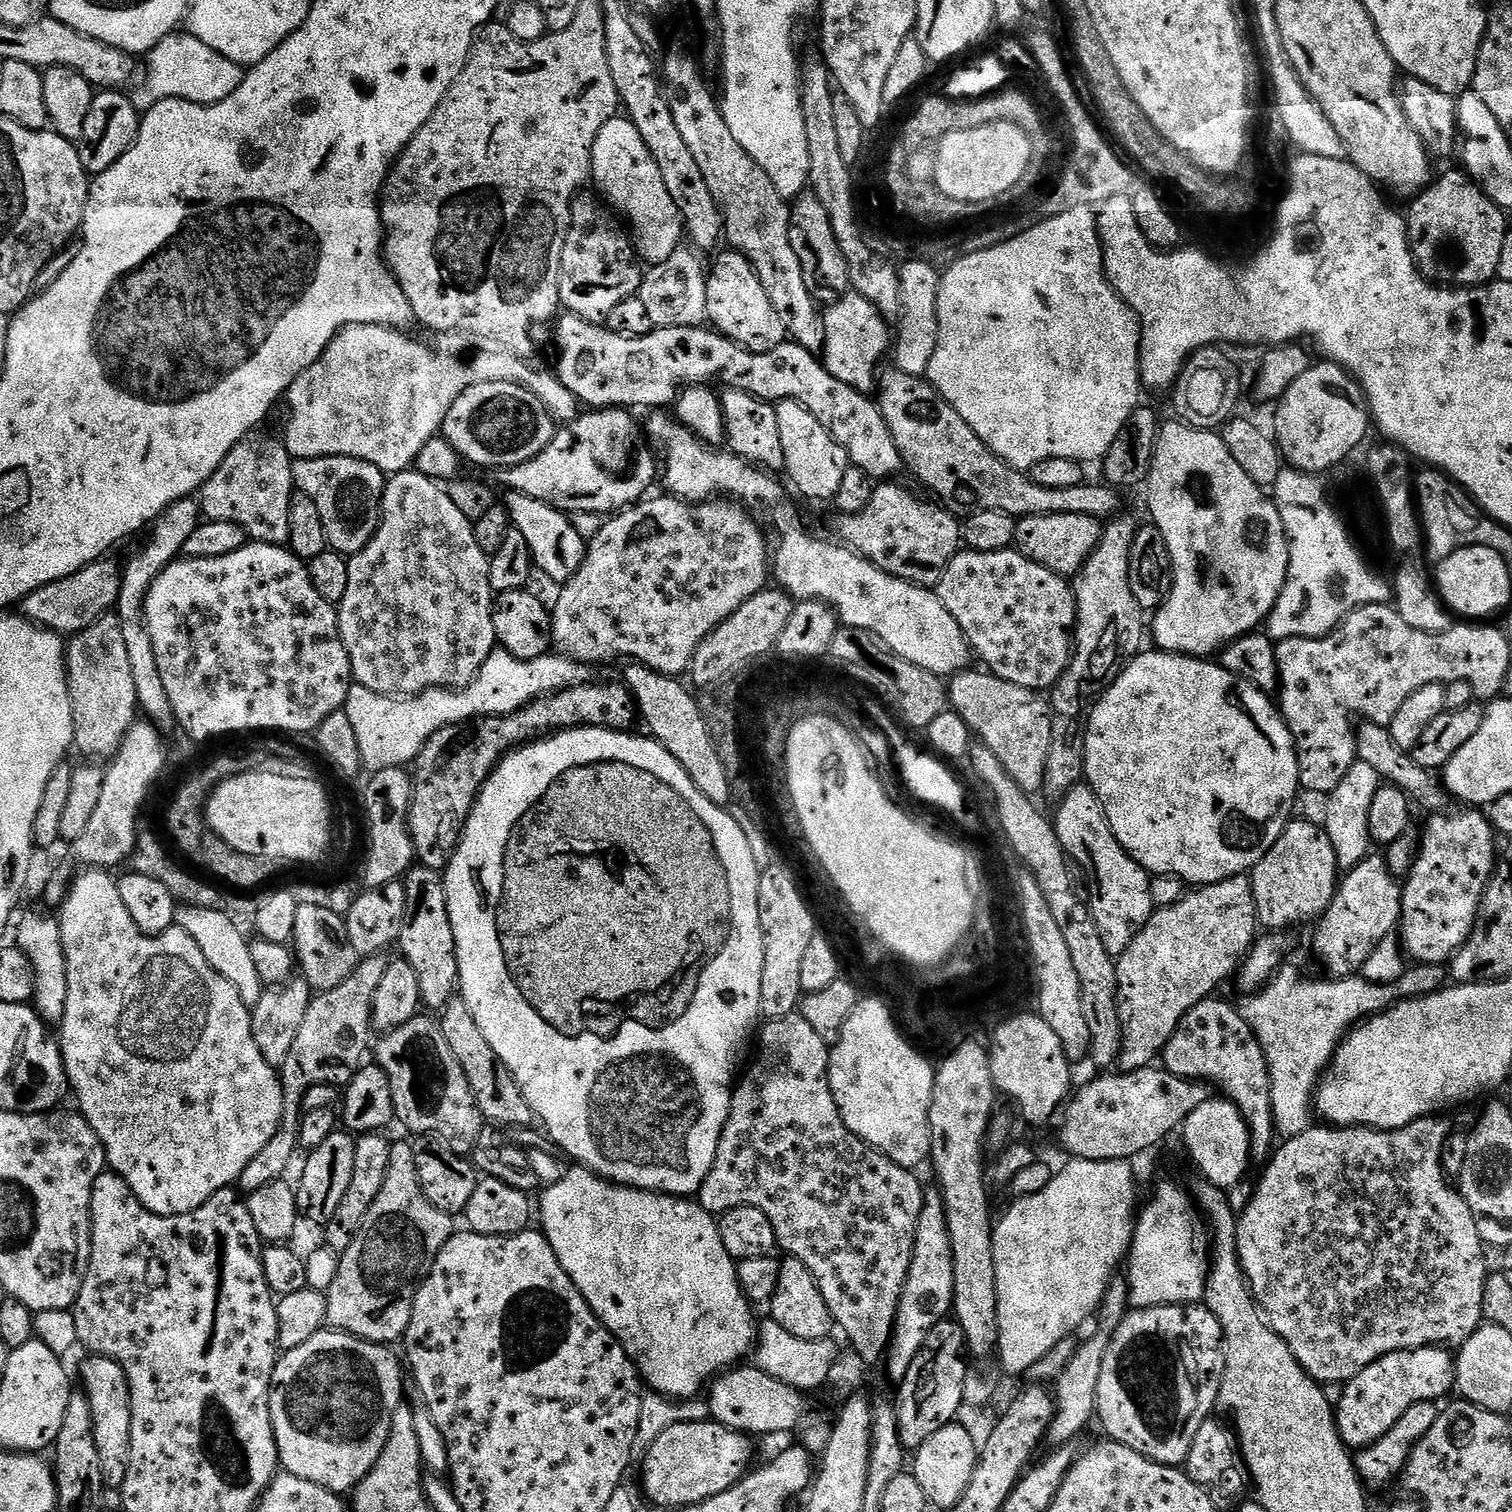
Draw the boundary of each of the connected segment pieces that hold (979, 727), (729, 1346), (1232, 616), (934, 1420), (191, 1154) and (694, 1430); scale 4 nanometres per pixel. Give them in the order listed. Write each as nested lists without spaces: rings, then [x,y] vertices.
[[[965,670],[951,677],[946,688],[951,711],[958,713],[973,737],[998,756],[998,762],[1018,782],[1023,792],[1036,794],[1043,789],[1046,758],[1052,741],[1052,705],[1039,692],[1014,686],[987,670]]]
[[[572,1166],[572,1169],[567,1172],[568,1169],[559,1179],[547,1185],[543,1189],[544,1197],[541,1198],[540,1204],[538,1200],[538,1220],[544,1223],[543,1234],[550,1242],[550,1246],[554,1246],[554,1254],[558,1254],[558,1262],[562,1270],[570,1274],[574,1286],[578,1286],[582,1298],[586,1298],[596,1317],[613,1332],[620,1345],[628,1351],[629,1358],[635,1362],[636,1368],[640,1371],[641,1381],[653,1393],[659,1393],[674,1401],[688,1401],[699,1397],[705,1391],[709,1381],[725,1370],[739,1365],[743,1361],[740,1359],[747,1352],[749,1355],[753,1351],[758,1335],[758,1320],[752,1317],[754,1305],[740,1284],[736,1273],[737,1261],[733,1260],[726,1246],[722,1246],[722,1234],[717,1217],[710,1215],[692,1198],[665,1196],[658,1192],[647,1192],[645,1188],[629,1188],[626,1184],[614,1184],[583,1166]]]
[[[1175,422],[1176,424],[1168,424],[1159,429],[1158,439],[1156,442],[1156,450],[1152,457],[1152,469],[1148,471],[1148,478],[1146,481],[1146,489],[1148,488],[1148,512],[1152,515],[1151,523],[1162,534],[1162,538],[1166,542],[1168,547],[1168,559],[1170,561],[1170,587],[1164,597],[1164,603],[1159,608],[1155,609],[1153,618],[1150,620],[1150,640],[1153,640],[1155,647],[1162,652],[1179,652],[1182,656],[1194,656],[1197,658],[1208,658],[1213,654],[1211,652],[1219,653],[1221,649],[1232,643],[1233,640],[1237,640],[1240,636],[1246,636],[1250,632],[1257,631],[1267,621],[1268,616],[1271,614],[1273,608],[1275,608],[1278,598],[1280,597],[1280,591],[1282,586],[1286,582],[1288,577],[1288,539],[1284,533],[1284,527],[1282,526],[1282,518],[1278,514],[1275,503],[1266,495],[1265,489],[1259,488],[1254,481],[1250,478],[1250,474],[1246,474],[1246,470],[1242,470],[1242,466],[1238,466],[1238,462],[1234,458],[1234,454],[1230,454],[1230,450],[1224,444],[1223,435],[1217,434],[1212,430],[1201,430],[1198,428],[1189,428],[1183,423]]]
[[[949,1318],[938,1322],[926,1338],[914,1366],[899,1383],[900,1397],[895,1397],[896,1417],[898,1418],[898,1438],[905,1450],[915,1450],[927,1442],[942,1426],[953,1423],[965,1407],[964,1387],[970,1375],[970,1356],[966,1351],[968,1343],[962,1326]]]
[[[84,870],[81,871],[81,876],[77,880],[73,879],[70,884],[70,891],[64,898],[63,904],[58,908],[58,919],[60,922],[60,929],[62,930],[62,946],[66,954],[66,962],[68,963],[68,973],[66,974],[66,982],[68,989],[66,990],[66,1010],[64,1017],[58,1021],[58,1039],[60,1041],[60,1053],[64,1059],[64,1069],[68,1075],[68,1082],[71,1091],[76,1092],[76,1100],[78,1111],[81,1116],[84,1116],[90,1122],[90,1126],[98,1134],[98,1138],[104,1147],[104,1155],[106,1157],[106,1164],[111,1171],[120,1175],[123,1180],[128,1183],[130,1190],[142,1202],[142,1206],[146,1206],[154,1214],[159,1216],[177,1216],[178,1214],[190,1214],[194,1210],[202,1207],[212,1195],[223,1188],[233,1187],[239,1181],[242,1170],[246,1170],[246,1166],[250,1166],[250,1162],[254,1162],[256,1155],[262,1151],[262,1146],[266,1146],[277,1132],[281,1131],[280,1119],[284,1116],[284,1091],[280,1085],[280,1077],[277,1069],[273,1067],[270,1062],[262,1056],[262,1051],[258,1050],[258,1045],[254,1042],[253,1031],[251,1030],[251,1011],[246,1006],[246,1002],[242,1002],[242,998],[238,995],[238,990],[234,990],[234,986],[230,986],[230,982],[226,982],[226,978],[222,978],[222,974],[218,974],[214,970],[214,966],[210,966],[210,962],[206,962],[206,954],[202,954],[198,942],[194,942],[194,938],[190,938],[190,934],[186,934],[186,930],[175,926],[169,926],[165,932],[160,932],[157,936],[147,936],[141,925],[134,922],[132,917],[132,909],[128,907],[124,900],[124,894],[121,885],[116,885],[116,880],[111,871],[108,870]]]
[[[711,1418],[704,1421],[686,1421],[670,1426],[668,1430],[658,1435],[647,1454],[643,1456],[644,1469],[640,1472],[640,1480],[644,1483],[644,1492],[658,1507],[676,1508],[676,1510],[683,1510],[691,1504],[700,1504],[703,1500],[714,1498],[748,1475],[753,1467],[752,1443],[754,1440],[751,1435],[730,1430],[726,1426],[717,1424]]]

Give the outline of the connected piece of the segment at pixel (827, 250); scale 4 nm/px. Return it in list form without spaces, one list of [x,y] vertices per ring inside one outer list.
[[[811,194],[801,195],[791,205],[791,210],[790,246],[794,246],[794,254],[798,254],[798,262],[806,278],[806,290],[814,297],[817,305],[827,306],[838,302],[848,295],[850,285],[846,258],[842,258],[834,226],[830,226],[830,214],[826,214],[822,202],[818,202],[818,198]]]

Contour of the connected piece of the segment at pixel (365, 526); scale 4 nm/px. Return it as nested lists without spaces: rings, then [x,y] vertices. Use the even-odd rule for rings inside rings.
[[[323,456],[322,458],[293,459],[292,479],[299,491],[305,492],[318,506],[322,514],[322,526],[326,530],[328,548],[333,552],[351,554],[360,552],[370,542],[370,538],[380,525],[380,503],[384,497],[385,473],[370,462],[362,462],[349,456]]]

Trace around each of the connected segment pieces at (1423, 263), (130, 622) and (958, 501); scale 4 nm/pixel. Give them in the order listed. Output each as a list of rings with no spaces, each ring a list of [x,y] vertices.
[[[1463,171],[1437,175],[1428,187],[1411,201],[1406,211],[1408,226],[1408,248],[1412,252],[1412,263],[1416,265],[1425,280],[1437,286],[1453,288],[1478,288],[1497,279],[1498,258],[1502,254],[1502,242],[1510,224],[1505,209],[1500,208],[1486,193]]]
[[[195,499],[176,500],[162,515],[152,521],[150,525],[152,533],[149,534],[148,541],[128,561],[123,561],[120,574],[120,589],[114,615],[120,620],[122,638],[130,658],[130,671],[134,673],[136,703],[139,711],[143,715],[145,712],[148,715],[145,717],[161,730],[175,729],[177,723],[174,706],[170,706],[170,697],[166,695],[166,686],[162,686],[162,674],[158,674],[158,662],[154,658],[154,648],[150,643],[150,634],[146,630],[144,621],[146,594],[150,590],[154,578],[158,578],[158,574],[162,574],[165,566],[171,564],[183,553],[186,538],[190,538],[190,534],[194,534],[194,530],[201,522],[200,505]]]
[[[895,366],[881,371],[878,376],[878,403],[880,413],[894,438],[894,446],[898,446],[900,456],[905,465],[929,488],[931,495],[953,514],[971,514],[982,510],[998,510],[1017,518],[1022,516],[1045,516],[1046,514],[1086,514],[1101,522],[1115,517],[1121,511],[1121,493],[1111,486],[1089,484],[1083,482],[1066,489],[1048,489],[1038,485],[1031,475],[1021,469],[1011,468],[1000,457],[995,456],[990,449],[970,430],[970,426],[960,417],[958,410],[943,400],[935,388],[922,376],[911,376]]]

